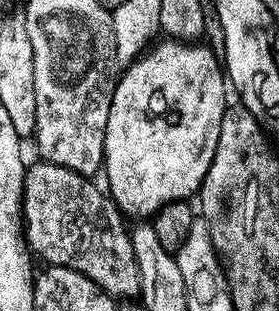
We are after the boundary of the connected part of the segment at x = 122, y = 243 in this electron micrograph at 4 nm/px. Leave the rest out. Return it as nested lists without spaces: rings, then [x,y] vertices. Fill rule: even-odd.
[[[37,161],[30,163],[26,169],[26,177],[22,180],[22,214],[24,224],[24,238],[26,246],[35,256],[43,259],[43,264],[51,267],[70,267],[91,279],[102,291],[109,295],[139,294],[138,266],[136,257],[132,253],[130,234],[127,227],[122,225],[124,216],[114,205],[113,199],[101,186],[94,184],[93,178],[76,173],[67,167],[55,163]]]

